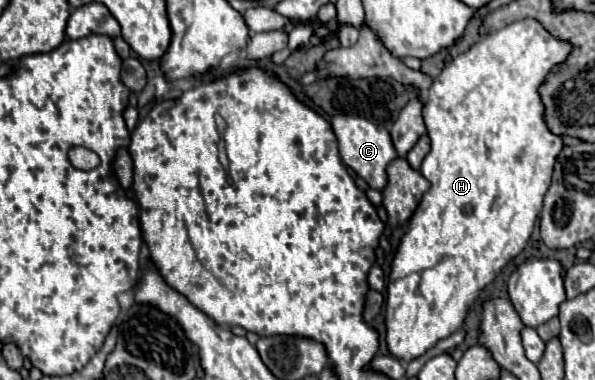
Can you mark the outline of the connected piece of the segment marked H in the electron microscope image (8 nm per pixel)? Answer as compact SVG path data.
M522 19L522 21L506 25L504 29L496 31L496 33L486 35L484 39L474 43L466 53L460 53L456 59L452 59L452 63L448 63L442 69L442 73L434 79L434 85L428 89L428 95L424 99L424 123L426 123L426 129L428 129L428 135L432 141L432 149L426 155L426 159L422 161L420 173L430 181L430 189L422 195L416 211L408 219L408 231L402 235L400 245L394 253L394 259L390 265L390 275L388 275L388 285L386 285L386 315L384 315L386 345L388 345L390 355L394 355L398 361L410 363L412 359L416 359L416 357L424 355L428 349L432 349L440 339L446 339L456 329L460 329L472 303L478 299L482 289L488 283L492 283L496 275L500 275L500 271L508 265L510 259L514 259L516 255L520 255L524 251L524 247L534 231L536 217L542 209L542 199L550 187L554 161L564 147L562 137L554 137L546 129L546 123L542 121L542 101L538 97L538 85L542 83L542 77L546 77L546 73L550 73L550 65L556 65L558 61L562 61L562 57L566 57L566 45L562 45L562 41L558 41L556 37L550 37L550 33L546 33L546 29L542 29L542 25L538 25L538 21Z

